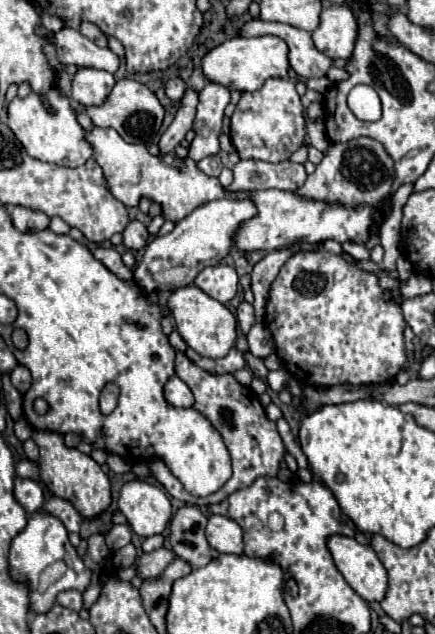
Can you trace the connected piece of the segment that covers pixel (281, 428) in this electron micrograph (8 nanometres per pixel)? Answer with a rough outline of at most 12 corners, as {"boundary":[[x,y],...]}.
{"boundary":[[284,418],[276,421],[286,452],[299,468],[307,468],[307,458]]}

